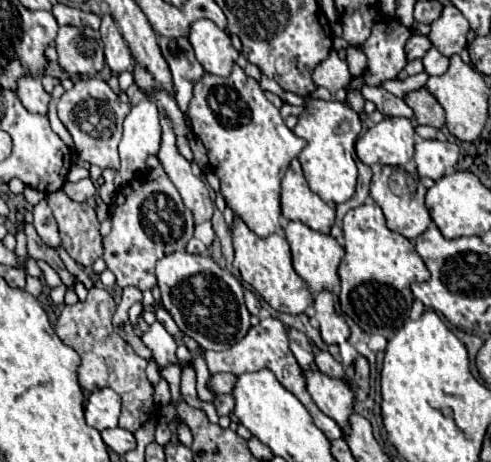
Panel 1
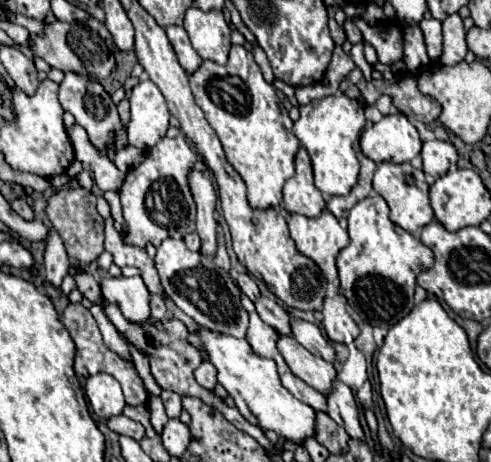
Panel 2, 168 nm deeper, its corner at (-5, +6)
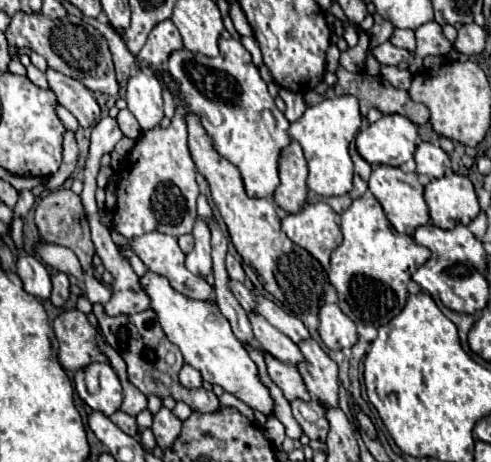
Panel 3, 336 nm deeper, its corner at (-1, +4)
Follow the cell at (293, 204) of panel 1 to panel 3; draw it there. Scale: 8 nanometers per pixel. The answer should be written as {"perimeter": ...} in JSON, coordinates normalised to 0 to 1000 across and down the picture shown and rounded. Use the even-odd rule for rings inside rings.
{"perimeter":[[[595,303],[574,329],[566,346],[570,364],[570,398],[558,411],[558,437],[599,463],[607,459],[619,437],[623,437],[623,381],[627,381],[627,359],[615,333],[615,320],[603,303]]]}

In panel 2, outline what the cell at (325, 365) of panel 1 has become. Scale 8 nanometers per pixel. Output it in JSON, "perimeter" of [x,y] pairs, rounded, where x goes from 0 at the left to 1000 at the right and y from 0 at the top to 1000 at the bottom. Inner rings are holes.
{"perimeter":[[[595,684],[595,714],[599,714],[599,732],[635,766],[660,775],[664,784],[680,784],[684,779],[684,758],[680,749],[656,727],[652,710],[635,697],[611,693]]]}

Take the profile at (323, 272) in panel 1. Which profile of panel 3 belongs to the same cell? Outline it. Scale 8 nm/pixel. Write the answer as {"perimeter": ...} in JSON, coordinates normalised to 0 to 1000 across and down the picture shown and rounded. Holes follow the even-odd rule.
{"perimeter":[[[664,437],[623,442],[611,459],[587,463],[574,476],[582,511],[627,541],[660,584],[672,580],[672,545],[697,524],[692,489],[684,485],[684,459]]]}

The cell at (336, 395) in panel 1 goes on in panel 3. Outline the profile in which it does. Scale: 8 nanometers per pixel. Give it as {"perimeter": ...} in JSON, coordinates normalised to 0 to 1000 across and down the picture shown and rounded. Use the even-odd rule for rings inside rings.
{"perimeter":[[[505,675],[505,693],[513,701],[517,732],[558,775],[566,775],[570,784],[595,784],[595,788],[607,788],[615,779],[615,762],[607,758],[607,749],[582,723],[574,723],[554,701],[546,701],[546,693],[538,693],[525,675]]]}

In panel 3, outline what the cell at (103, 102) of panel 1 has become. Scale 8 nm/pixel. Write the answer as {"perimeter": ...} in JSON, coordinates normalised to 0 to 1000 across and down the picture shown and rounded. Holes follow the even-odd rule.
{"perimeter":[[[106,147],[94,152],[94,169],[102,190],[110,195],[118,221],[138,234],[163,264],[163,273],[183,277],[187,268],[196,268],[204,260],[204,234],[187,208],[187,199],[163,182],[151,169],[138,169]]]}

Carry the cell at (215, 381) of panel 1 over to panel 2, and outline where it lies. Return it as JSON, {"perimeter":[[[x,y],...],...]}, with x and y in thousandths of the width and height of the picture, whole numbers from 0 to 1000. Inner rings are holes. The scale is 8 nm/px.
{"perimeter":[[[411,784],[411,788],[399,797],[395,814],[399,814],[399,827],[403,827],[411,840],[436,844],[436,835],[444,831],[444,823],[440,823],[440,797],[432,797],[432,788],[424,788],[424,784]]]}

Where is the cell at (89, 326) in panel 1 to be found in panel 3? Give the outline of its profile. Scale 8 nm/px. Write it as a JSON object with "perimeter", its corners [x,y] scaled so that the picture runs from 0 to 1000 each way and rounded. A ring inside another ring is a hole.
{"perimeter":[[[138,671],[122,680],[110,701],[110,723],[118,732],[118,784],[130,801],[159,801],[183,784],[220,784],[220,775],[200,762],[196,710],[163,671]]]}

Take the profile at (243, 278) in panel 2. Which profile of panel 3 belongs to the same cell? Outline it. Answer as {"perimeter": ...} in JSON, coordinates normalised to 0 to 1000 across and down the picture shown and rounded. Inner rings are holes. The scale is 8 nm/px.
{"perimeter":[[[464,545],[460,550],[460,584],[464,584],[464,597],[468,602],[477,602],[477,606],[485,606],[485,610],[497,610],[501,606],[501,593],[497,593],[497,584],[493,584],[493,571]]]}

